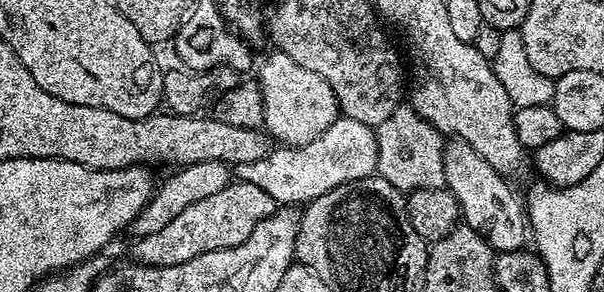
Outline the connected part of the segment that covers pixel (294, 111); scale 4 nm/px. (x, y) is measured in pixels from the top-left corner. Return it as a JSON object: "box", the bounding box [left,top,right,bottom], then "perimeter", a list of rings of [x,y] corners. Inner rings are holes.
{"box":[256,50,340,146],"perimeter":[[[277,50],[271,51],[271,56],[261,64],[256,72],[256,79],[262,88],[266,118],[264,128],[275,141],[286,146],[299,146],[324,134],[335,119],[340,116],[338,99],[320,78],[320,74],[312,74],[312,70],[304,70],[297,62],[292,62],[288,54]],[[278,139],[278,140],[277,140]]]}

